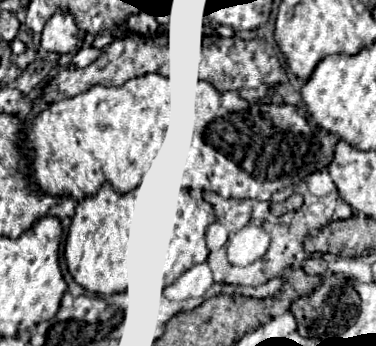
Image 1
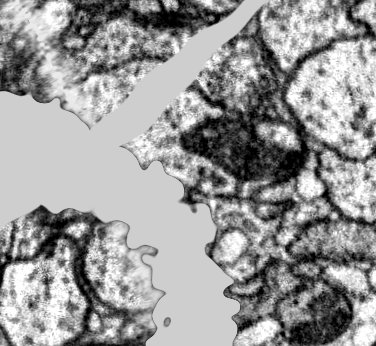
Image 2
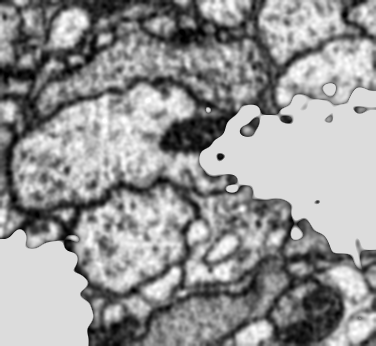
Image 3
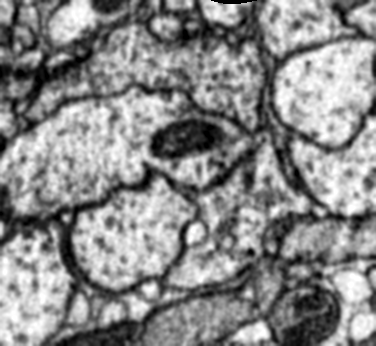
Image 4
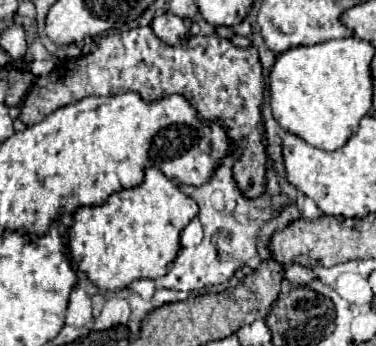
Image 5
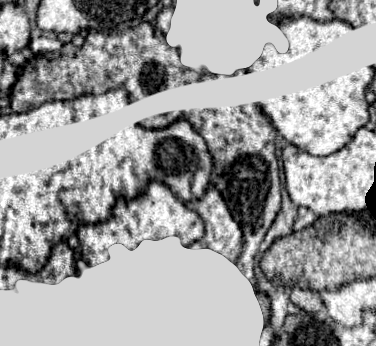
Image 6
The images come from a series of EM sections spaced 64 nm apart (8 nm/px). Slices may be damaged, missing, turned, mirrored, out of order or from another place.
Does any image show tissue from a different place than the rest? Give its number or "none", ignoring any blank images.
none

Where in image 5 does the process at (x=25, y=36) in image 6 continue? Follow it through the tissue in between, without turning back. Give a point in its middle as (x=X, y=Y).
(x=14, y=41)

